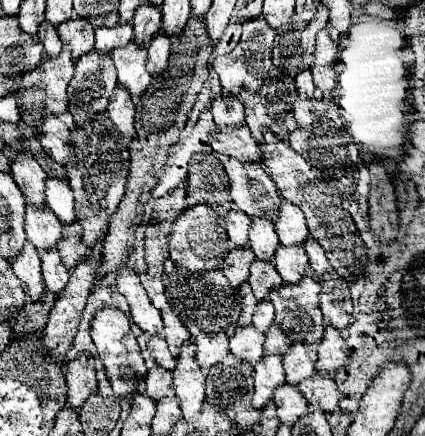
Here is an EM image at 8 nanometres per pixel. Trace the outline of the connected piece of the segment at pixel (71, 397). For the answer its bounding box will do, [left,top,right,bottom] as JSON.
[67,353,97,407]

